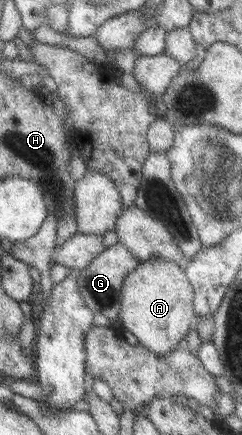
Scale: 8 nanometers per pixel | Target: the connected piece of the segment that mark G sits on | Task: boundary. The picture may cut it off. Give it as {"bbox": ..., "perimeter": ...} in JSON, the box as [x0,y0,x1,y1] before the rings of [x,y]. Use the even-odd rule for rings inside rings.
{"bbox":[74,243,139,322],"perimeter":[[[120,243],[104,248],[98,256],[90,260],[90,264],[80,271],[74,272],[77,288],[84,305],[92,312],[101,313],[110,322],[116,322],[119,312],[119,298],[124,278],[138,266],[139,262],[130,251]]]}

